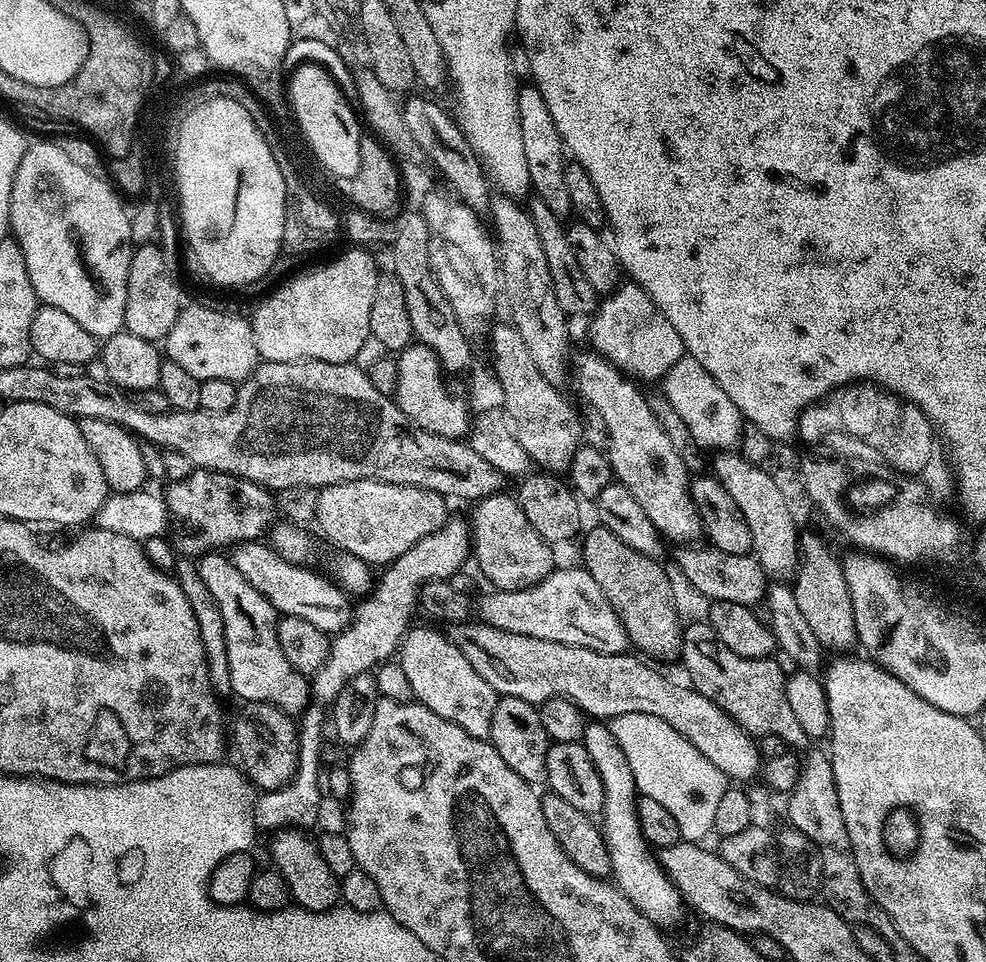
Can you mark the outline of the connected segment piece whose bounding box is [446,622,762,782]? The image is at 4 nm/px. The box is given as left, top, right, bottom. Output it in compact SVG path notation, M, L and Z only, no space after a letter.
M483 622L472 623L451 625L446 635L462 650L466 662L470 662L500 696L522 698L537 706L548 700L567 698L588 718L611 718L635 712L650 714L674 726L674 730L691 742L702 758L714 762L729 781L752 780L761 775L760 749L745 728L738 726L738 722L730 719L710 698L698 694L691 686L675 684L656 669L659 667L645 662L639 655L607 656L562 642L510 634L510 630L498 630Z

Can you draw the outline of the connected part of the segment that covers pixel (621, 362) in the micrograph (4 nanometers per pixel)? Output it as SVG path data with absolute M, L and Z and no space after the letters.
M624 282L605 295L587 324L591 351L636 382L662 381L667 371L686 356L682 338L678 338L678 330L670 326L670 318L658 310L646 290L642 290L638 284Z

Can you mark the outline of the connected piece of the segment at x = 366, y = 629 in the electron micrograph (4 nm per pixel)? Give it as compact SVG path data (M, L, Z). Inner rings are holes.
M449 517L436 531L420 539L406 554L392 561L371 594L357 603L349 626L333 637L331 652L322 670L312 678L310 690L313 699L330 704L343 693L353 677L363 675L389 659L407 632L410 612L417 603L421 583L448 579L461 571L471 550L469 523L465 519Z

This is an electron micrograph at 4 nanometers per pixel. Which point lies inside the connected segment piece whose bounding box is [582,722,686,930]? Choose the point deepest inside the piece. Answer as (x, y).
(637, 872)

